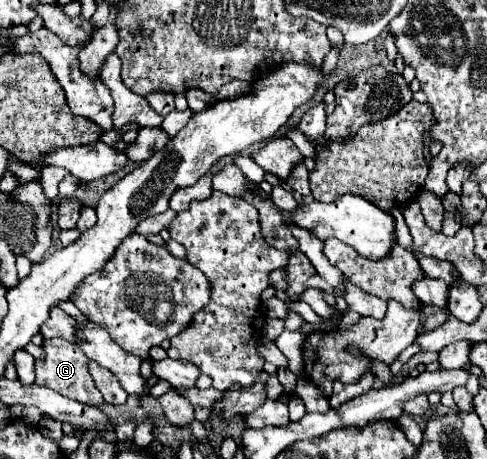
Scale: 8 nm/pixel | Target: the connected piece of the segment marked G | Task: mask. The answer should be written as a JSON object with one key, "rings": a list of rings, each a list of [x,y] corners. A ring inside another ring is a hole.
{"rings":[[[46,339],[42,347],[46,351],[46,357],[36,359],[36,381],[34,381],[36,385],[50,387],[60,395],[66,395],[90,407],[102,407],[106,403],[102,393],[94,385],[94,379],[88,371],[88,359],[86,355],[82,355],[82,349],[78,347],[78,343],[66,343],[62,339]]]}

